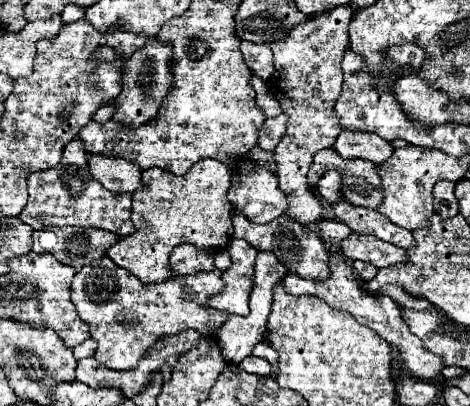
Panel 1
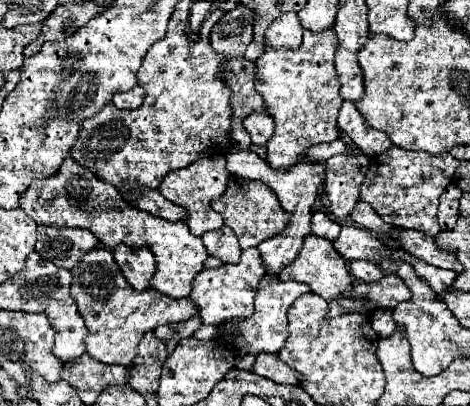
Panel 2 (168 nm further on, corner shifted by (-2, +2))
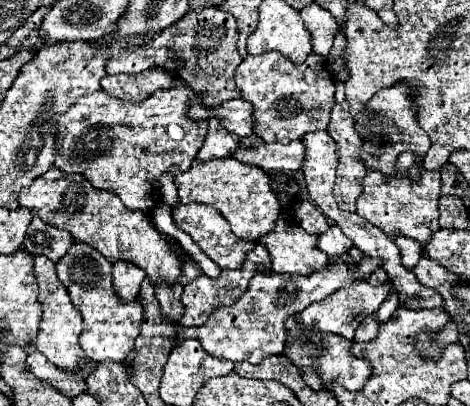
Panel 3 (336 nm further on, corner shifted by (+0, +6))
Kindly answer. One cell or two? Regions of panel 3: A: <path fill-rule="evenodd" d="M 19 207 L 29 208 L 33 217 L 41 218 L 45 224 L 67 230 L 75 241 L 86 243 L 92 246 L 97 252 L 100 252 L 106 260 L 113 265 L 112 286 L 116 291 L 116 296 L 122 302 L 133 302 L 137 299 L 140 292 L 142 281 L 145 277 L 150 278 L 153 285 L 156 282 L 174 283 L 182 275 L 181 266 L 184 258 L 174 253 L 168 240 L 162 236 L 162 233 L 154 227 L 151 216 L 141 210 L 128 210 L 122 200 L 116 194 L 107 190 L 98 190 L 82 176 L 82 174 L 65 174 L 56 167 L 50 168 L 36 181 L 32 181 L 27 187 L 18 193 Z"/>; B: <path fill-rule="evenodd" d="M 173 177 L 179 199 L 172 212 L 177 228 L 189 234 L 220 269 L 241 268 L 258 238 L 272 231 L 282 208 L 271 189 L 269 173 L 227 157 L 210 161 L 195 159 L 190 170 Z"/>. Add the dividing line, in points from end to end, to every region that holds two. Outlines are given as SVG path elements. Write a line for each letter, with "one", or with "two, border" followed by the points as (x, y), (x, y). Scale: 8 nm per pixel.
A: two, border (112, 264), (118, 260), (129, 261), (137, 265), (147, 276)
B: two, border (178, 203), (198, 202), (211, 205), (237, 236), (255, 242)

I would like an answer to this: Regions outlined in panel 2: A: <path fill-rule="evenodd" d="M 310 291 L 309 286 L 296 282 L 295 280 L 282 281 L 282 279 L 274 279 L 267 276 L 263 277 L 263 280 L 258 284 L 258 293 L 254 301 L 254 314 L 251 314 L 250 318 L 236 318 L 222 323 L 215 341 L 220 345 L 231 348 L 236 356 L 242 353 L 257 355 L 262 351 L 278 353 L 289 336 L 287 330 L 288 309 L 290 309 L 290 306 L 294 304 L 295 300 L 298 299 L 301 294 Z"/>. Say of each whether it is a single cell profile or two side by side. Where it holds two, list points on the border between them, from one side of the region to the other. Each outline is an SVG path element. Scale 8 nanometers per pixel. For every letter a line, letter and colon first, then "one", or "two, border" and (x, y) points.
A: one

